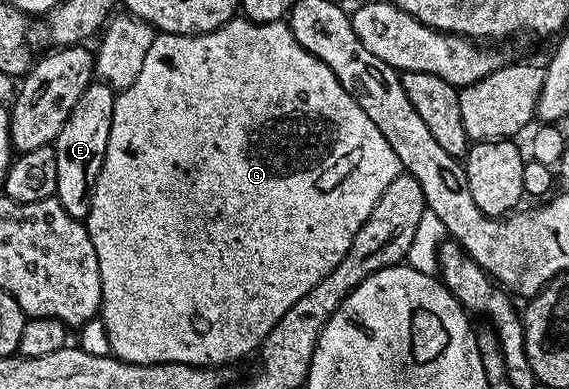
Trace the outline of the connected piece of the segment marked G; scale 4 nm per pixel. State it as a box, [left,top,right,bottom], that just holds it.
[84,17,403,367]

